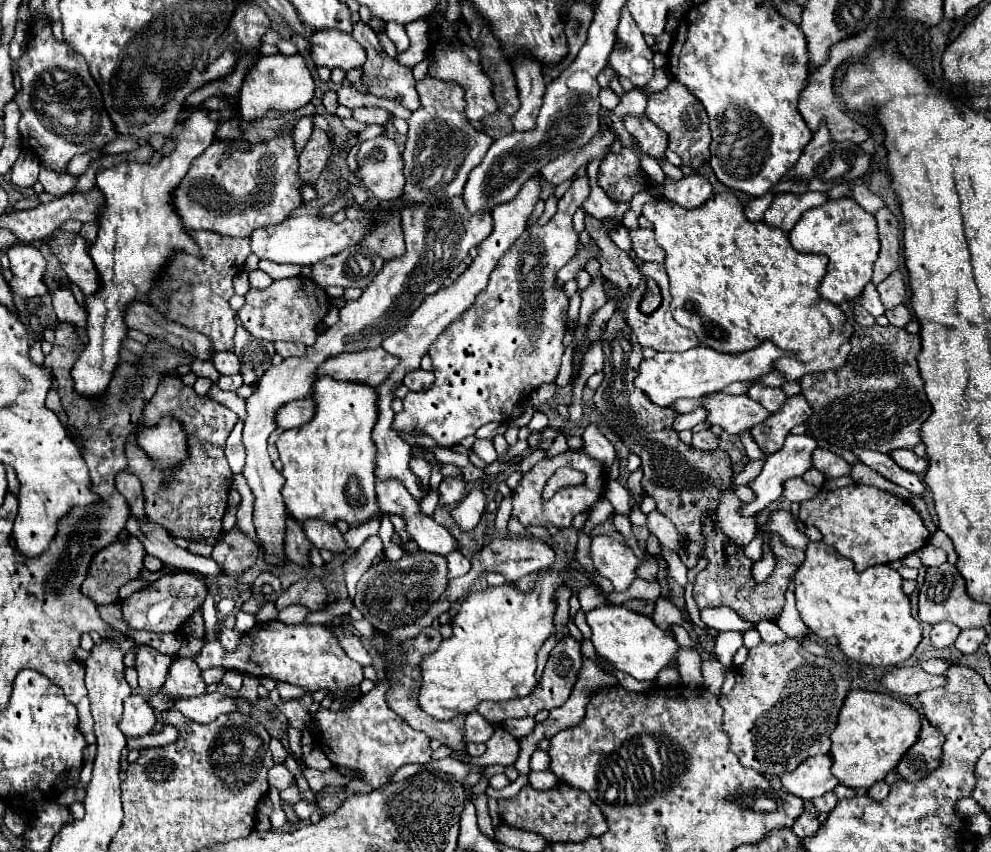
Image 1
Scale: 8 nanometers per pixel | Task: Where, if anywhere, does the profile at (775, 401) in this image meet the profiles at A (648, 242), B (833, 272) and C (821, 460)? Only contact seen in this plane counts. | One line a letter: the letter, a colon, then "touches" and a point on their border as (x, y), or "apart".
A: apart
B: apart
C: apart

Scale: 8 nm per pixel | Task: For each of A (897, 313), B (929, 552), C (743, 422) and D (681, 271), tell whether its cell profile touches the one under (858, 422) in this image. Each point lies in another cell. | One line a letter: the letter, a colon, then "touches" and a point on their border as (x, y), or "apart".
A: touches (897, 326)
B: apart
C: apart
D: touches (834, 369)

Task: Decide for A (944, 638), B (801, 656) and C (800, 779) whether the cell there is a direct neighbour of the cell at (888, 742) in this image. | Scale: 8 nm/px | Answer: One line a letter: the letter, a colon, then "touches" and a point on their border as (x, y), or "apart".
A: apart
B: touches (836, 722)
C: touches (831, 768)

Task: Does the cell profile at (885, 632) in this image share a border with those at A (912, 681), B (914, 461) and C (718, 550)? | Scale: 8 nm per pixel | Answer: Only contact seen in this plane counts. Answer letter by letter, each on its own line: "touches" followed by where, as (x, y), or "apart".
A: touches (897, 665)
B: apart
C: touches (801, 564)

